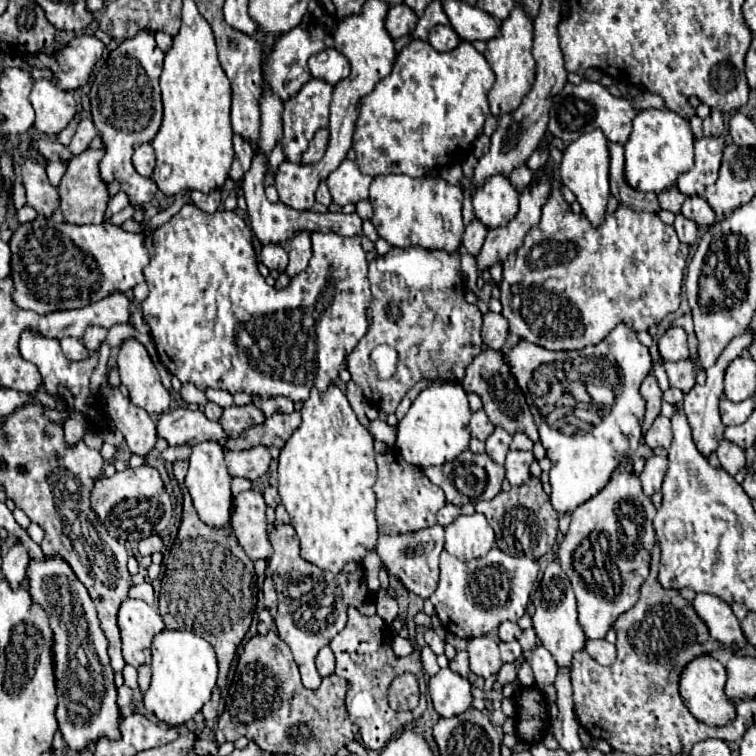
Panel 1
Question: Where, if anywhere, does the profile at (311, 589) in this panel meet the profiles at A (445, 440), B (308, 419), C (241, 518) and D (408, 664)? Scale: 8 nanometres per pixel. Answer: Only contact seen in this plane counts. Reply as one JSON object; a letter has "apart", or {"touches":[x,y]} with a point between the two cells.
{"A":"apart","B":{"touches":[314,563]},"C":{"touches":[270,544]},"D":{"touches":[346,621]}}

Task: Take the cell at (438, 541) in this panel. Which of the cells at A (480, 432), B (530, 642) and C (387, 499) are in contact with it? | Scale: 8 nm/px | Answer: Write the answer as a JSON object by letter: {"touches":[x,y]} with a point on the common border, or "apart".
{"A":"apart","B":"apart","C":{"touches":[406,532]}}

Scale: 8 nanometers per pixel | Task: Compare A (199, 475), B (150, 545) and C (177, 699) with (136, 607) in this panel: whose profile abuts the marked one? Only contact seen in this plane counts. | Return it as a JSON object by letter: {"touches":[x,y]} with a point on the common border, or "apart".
{"A":"apart","B":"apart","C":{"touches":[151,645]}}

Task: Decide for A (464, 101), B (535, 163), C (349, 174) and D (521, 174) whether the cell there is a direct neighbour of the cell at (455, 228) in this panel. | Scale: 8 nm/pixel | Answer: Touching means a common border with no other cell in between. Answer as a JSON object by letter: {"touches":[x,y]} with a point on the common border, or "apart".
{"A":{"touches":[401,173]},"B":"apart","C":{"touches":[369,187]},"D":"apart"}

